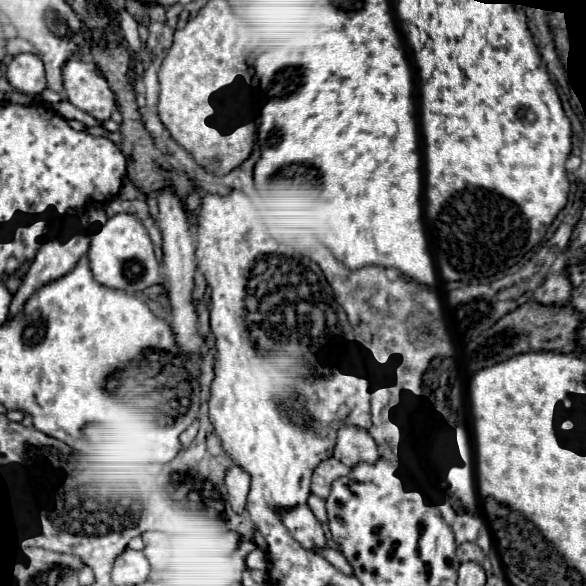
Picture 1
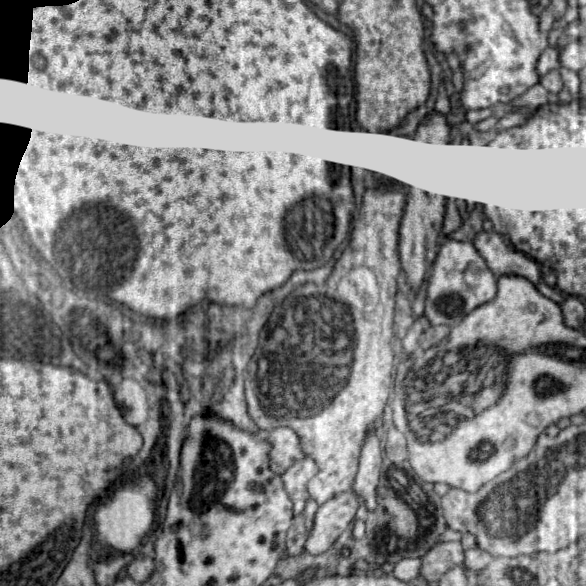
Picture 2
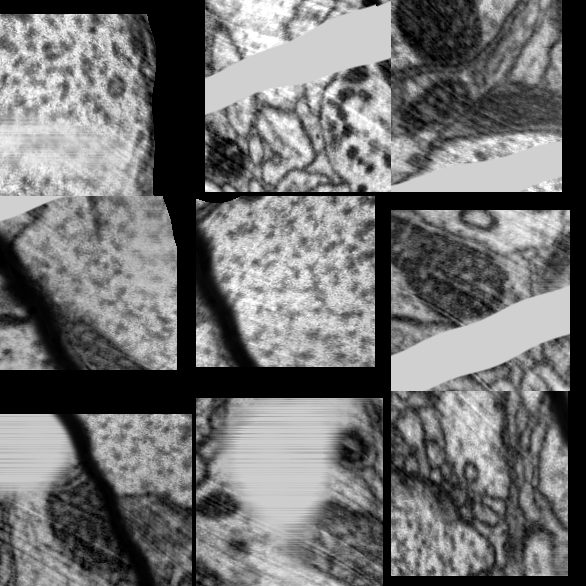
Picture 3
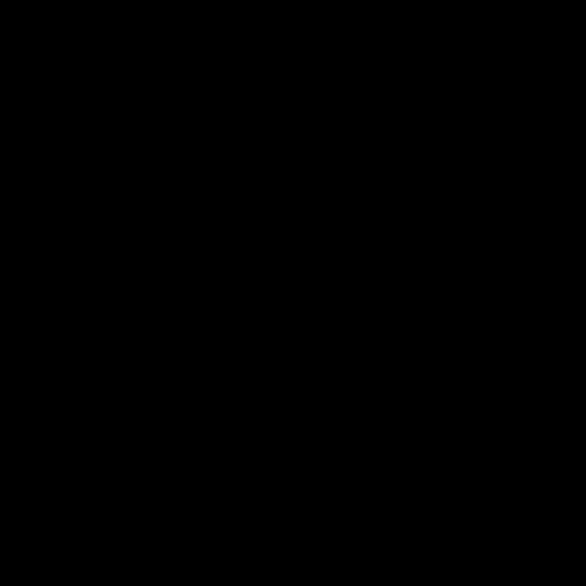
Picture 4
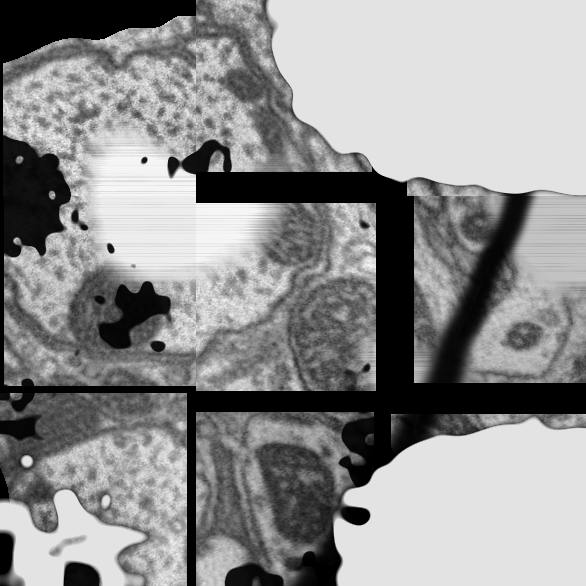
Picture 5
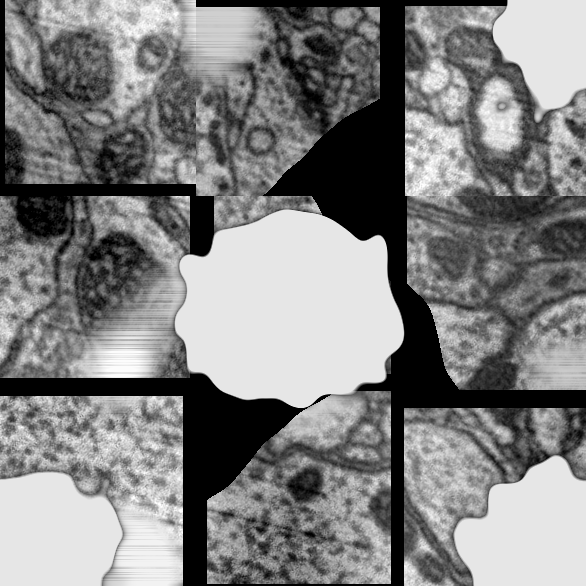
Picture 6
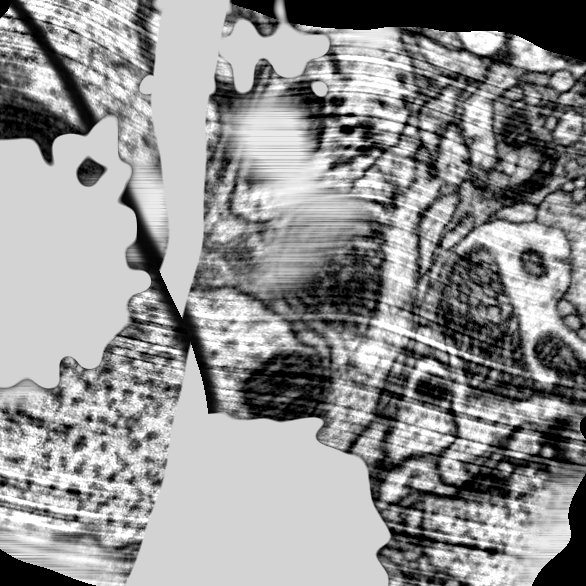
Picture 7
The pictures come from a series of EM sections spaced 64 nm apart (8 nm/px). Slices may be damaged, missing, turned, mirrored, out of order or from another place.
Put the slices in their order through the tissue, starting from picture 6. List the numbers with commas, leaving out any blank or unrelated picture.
6, 1, 3, 2, 5, 7

